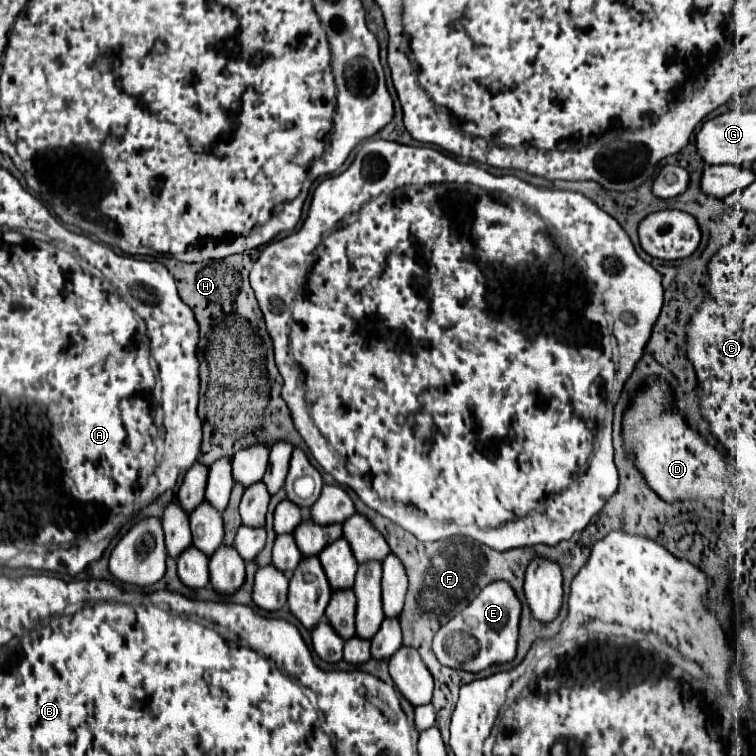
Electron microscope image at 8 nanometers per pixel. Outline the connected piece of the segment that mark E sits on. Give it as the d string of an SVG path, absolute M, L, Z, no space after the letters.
M509 583L487 585L459 615L449 619L433 639L433 653L441 665L479 673L491 665L503 665L515 659L521 603Z

